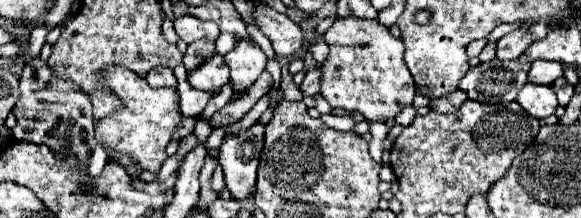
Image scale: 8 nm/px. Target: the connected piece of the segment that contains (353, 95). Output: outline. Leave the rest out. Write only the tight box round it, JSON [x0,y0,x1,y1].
[320,17,416,121]

